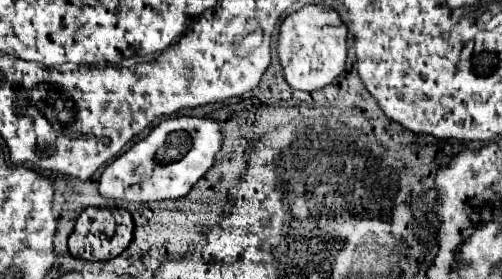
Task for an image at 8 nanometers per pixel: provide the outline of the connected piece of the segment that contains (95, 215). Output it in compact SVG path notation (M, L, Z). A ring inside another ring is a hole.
M86 208L74 226L74 232L68 238L70 254L84 260L110 260L116 258L120 252L124 252L132 242L134 232L134 220L128 210L120 208Z

